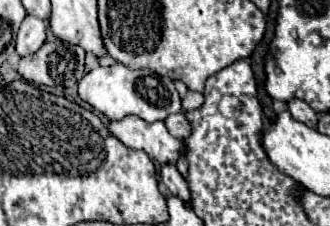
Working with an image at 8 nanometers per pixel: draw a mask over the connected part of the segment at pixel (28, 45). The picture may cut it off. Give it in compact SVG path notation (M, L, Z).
M26 16L16 36L16 52L20 56L34 54L46 42L46 32L48 32L48 22L36 16Z

